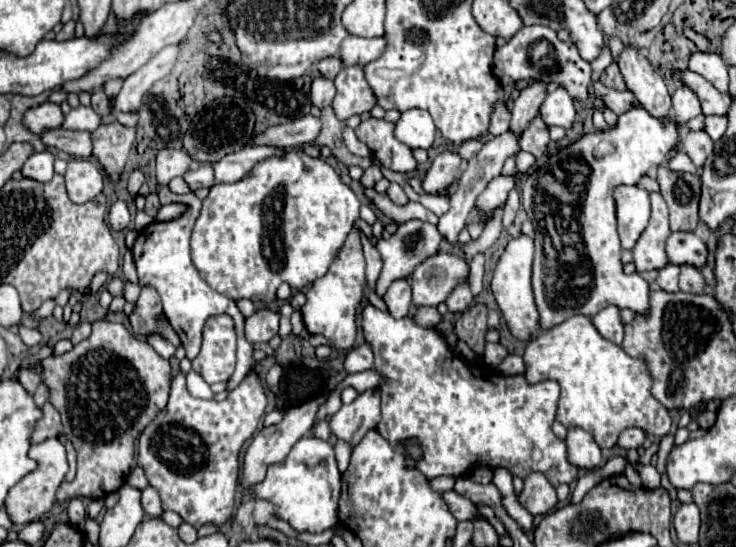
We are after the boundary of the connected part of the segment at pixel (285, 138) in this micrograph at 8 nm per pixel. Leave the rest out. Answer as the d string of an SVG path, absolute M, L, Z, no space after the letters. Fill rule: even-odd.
M313 115L299 117L295 121L269 127L265 133L255 135L255 145L275 145L275 147L301 147L313 143L321 131L321 119Z

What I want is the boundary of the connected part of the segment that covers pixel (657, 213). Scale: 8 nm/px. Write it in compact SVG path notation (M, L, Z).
M651 193L651 219L645 233L633 247L633 263L639 273L649 269L663 269L669 263L665 253L665 241L669 233L671 229L665 199L661 193Z

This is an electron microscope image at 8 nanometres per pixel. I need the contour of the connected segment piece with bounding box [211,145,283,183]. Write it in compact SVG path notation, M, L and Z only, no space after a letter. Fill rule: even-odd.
M245 145L239 151L233 151L229 155L225 155L223 159L211 163L213 173L215 173L215 183L235 183L241 177L245 177L245 173L249 173L249 169L269 157L269 155L281 155L281 149L275 147L253 147L253 145Z

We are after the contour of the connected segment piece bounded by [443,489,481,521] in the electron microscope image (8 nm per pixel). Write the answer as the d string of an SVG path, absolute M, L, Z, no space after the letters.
M451 489L451 491L445 491L443 497L445 497L445 501L449 501L449 509L457 521L465 521L465 519L475 521L477 517L481 517L477 511L477 505L471 499L467 499L465 495Z

